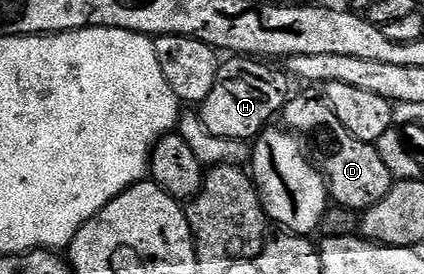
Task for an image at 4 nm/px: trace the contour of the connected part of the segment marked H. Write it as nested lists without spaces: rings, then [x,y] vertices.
[[[235,55],[224,60],[219,67],[217,83],[213,91],[198,106],[197,114],[204,127],[213,136],[224,140],[250,142],[282,114],[284,105],[292,96],[292,82],[282,68],[274,69],[274,64],[263,59],[252,59],[246,55]]]

